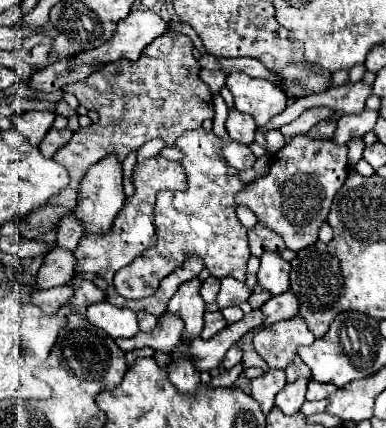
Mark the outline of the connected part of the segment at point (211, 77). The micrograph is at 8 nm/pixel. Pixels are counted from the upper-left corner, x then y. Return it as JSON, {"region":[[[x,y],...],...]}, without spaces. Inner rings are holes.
{"region":[[[202,69],[200,79],[210,87],[212,93],[220,93],[220,89],[226,83],[226,73],[224,71],[206,71],[206,69]]]}

